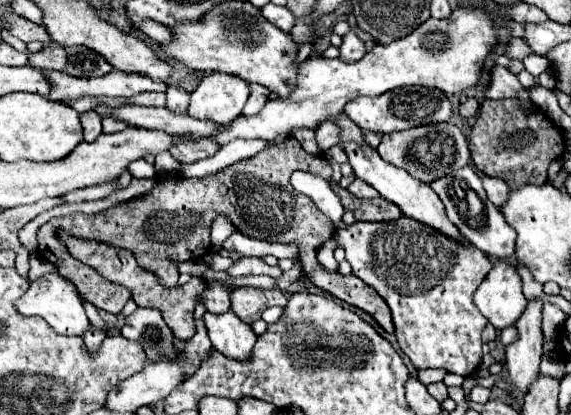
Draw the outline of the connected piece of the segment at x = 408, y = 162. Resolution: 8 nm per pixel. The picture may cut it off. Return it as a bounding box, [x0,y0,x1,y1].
[378,123,470,183]

